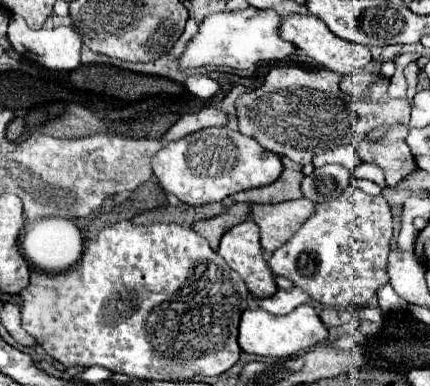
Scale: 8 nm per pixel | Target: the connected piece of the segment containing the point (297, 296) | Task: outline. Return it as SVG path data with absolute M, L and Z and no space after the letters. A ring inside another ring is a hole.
M292 287L290 291L278 289L276 295L272 295L268 299L260 299L258 307L262 307L264 311L270 311L274 315L286 315L304 303L310 303L310 297L300 287Z

